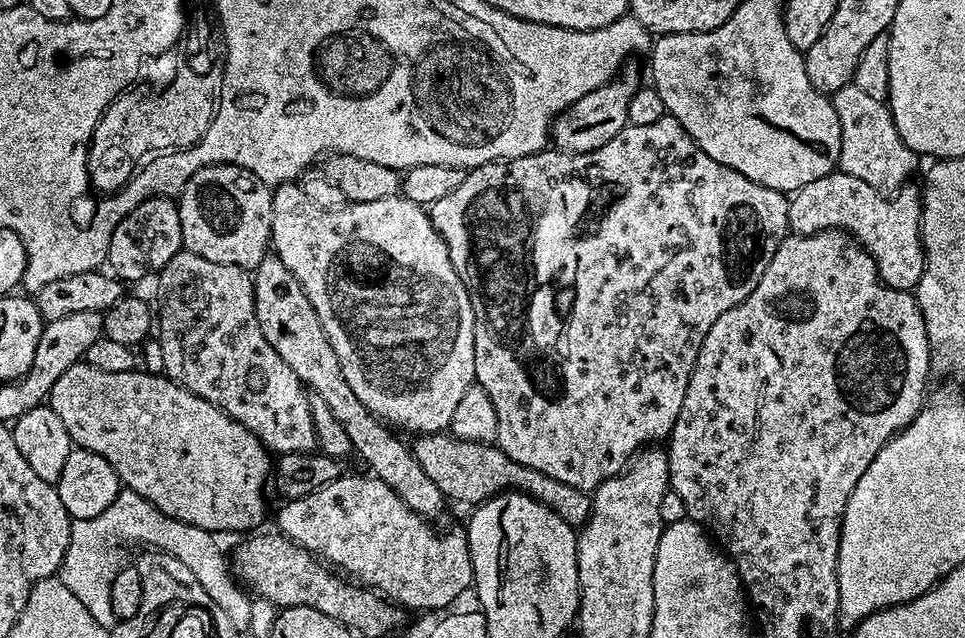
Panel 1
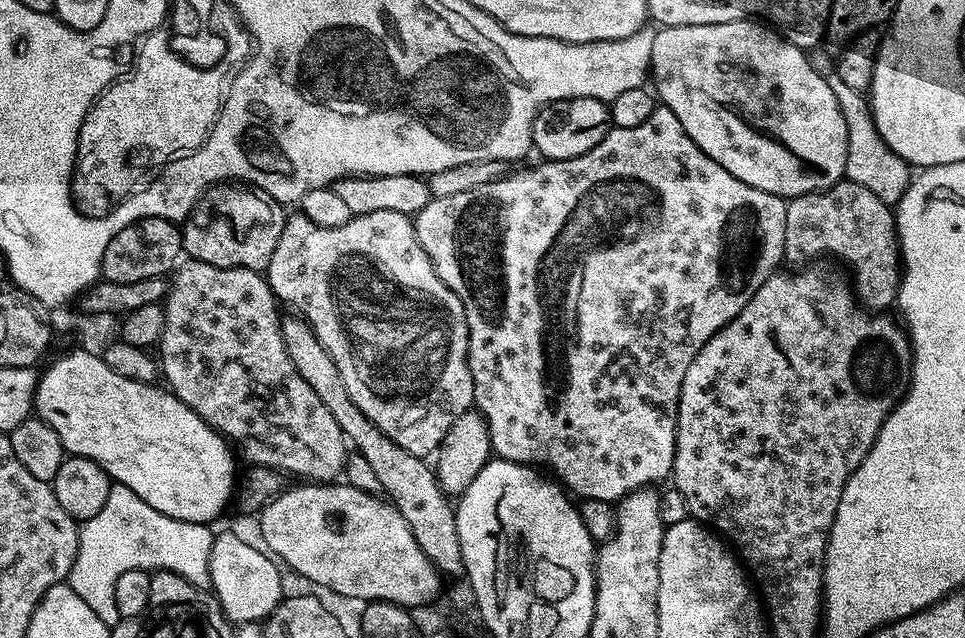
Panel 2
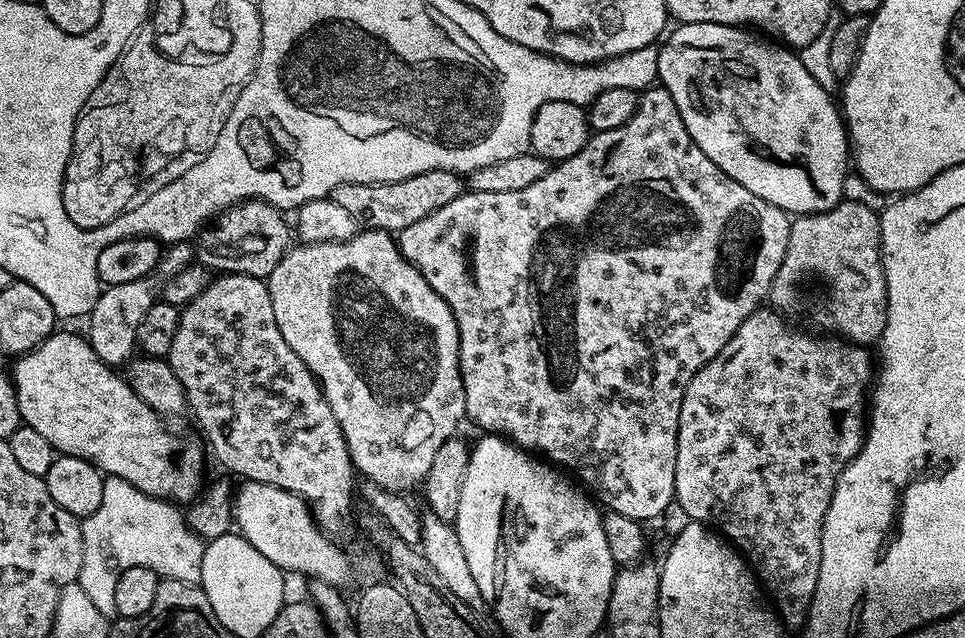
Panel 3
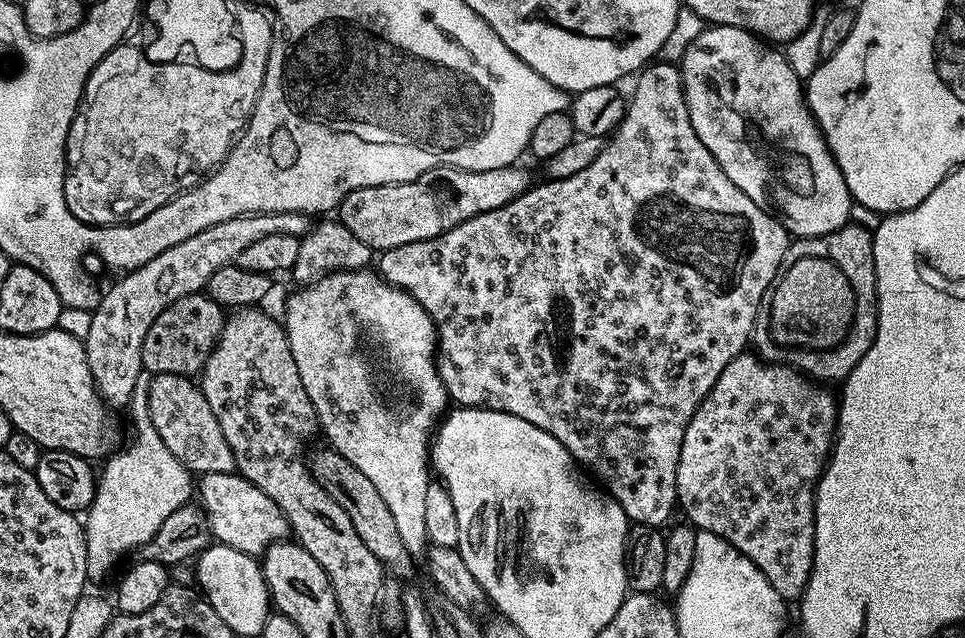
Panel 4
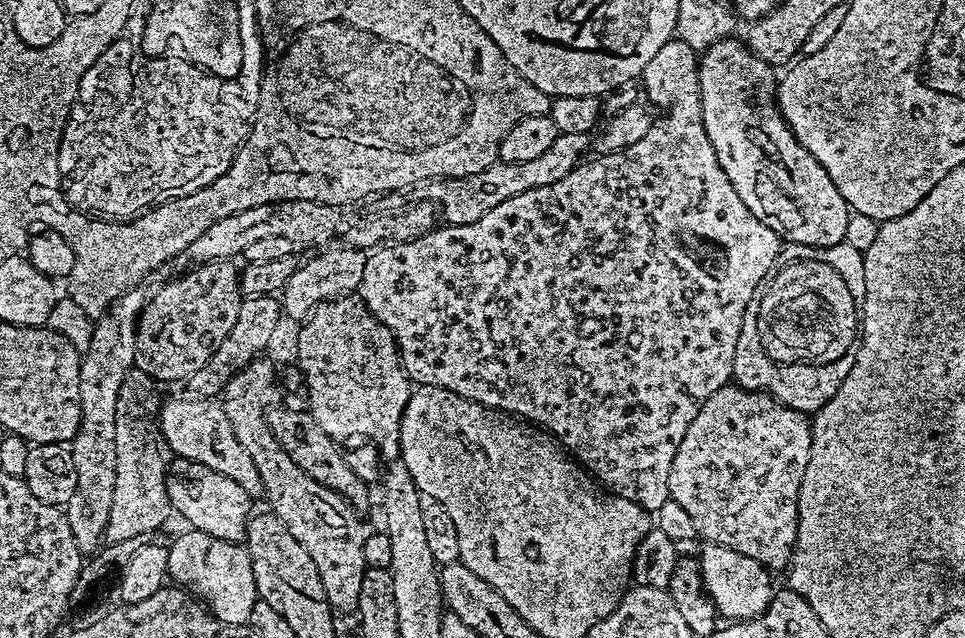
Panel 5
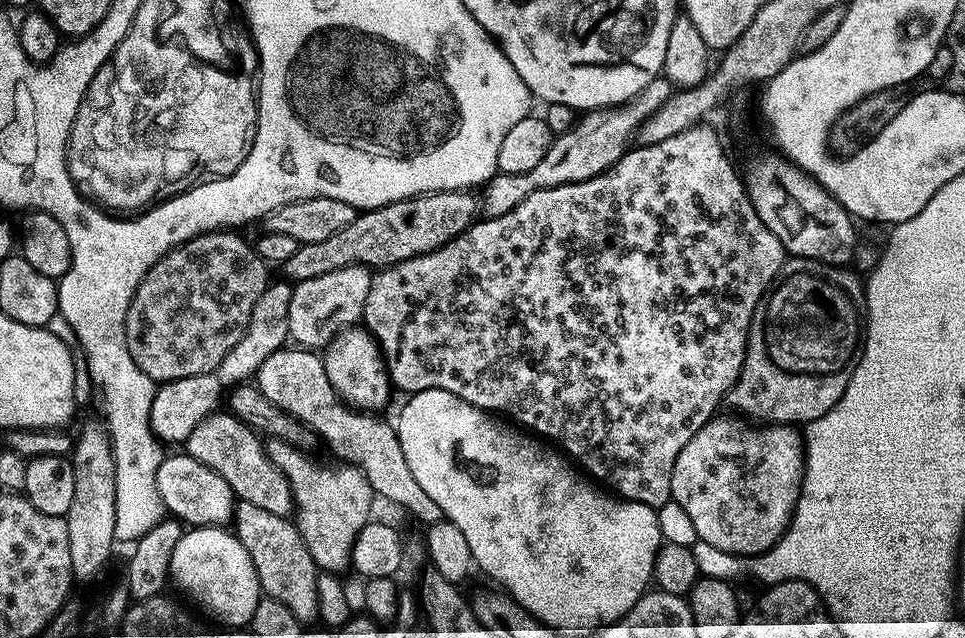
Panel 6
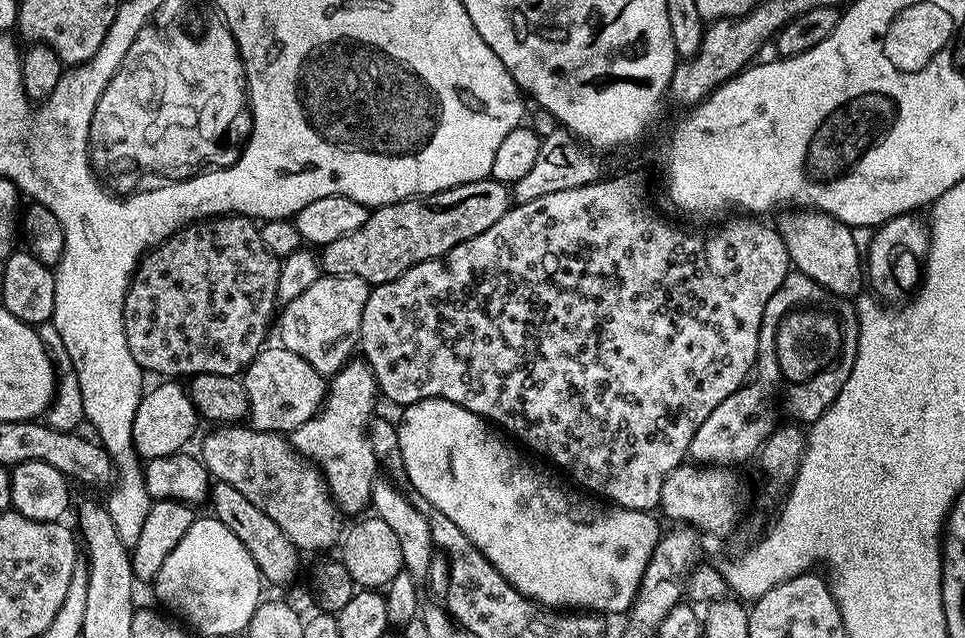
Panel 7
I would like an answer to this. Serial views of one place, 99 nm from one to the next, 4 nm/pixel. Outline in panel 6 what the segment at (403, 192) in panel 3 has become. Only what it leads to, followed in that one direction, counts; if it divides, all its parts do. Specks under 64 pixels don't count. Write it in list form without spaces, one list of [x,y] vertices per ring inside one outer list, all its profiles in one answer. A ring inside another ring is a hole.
[[[663,78],[652,80],[640,91],[635,100],[614,108],[598,108],[594,112],[581,115],[573,123],[572,127],[560,135],[557,135],[544,149],[544,157],[529,172],[522,174],[510,174],[500,172],[493,175],[483,185],[484,200],[482,196],[482,212],[485,217],[505,216],[512,208],[516,208],[532,192],[543,188],[553,188],[563,184],[582,182],[597,176],[616,164],[625,152],[629,151],[628,139],[637,135],[638,129],[643,125],[644,120],[662,102],[668,99],[674,91],[673,85]]]

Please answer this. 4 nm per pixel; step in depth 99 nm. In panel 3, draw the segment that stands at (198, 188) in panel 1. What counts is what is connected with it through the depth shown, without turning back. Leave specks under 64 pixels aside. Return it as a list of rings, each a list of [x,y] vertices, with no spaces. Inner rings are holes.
[[[233,204],[228,211],[215,217],[214,223],[207,229],[209,242],[204,248],[204,253],[201,256],[199,253],[199,263],[209,270],[217,268],[215,271],[220,274],[237,272],[267,278],[290,247],[290,224],[289,221],[288,224],[284,221],[284,216],[285,213],[272,204]]]

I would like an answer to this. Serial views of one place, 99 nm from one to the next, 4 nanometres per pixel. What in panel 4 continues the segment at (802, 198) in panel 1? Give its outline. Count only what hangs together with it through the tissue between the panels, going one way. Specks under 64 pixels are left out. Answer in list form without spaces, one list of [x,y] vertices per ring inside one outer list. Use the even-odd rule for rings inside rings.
[[[849,222],[838,231],[825,236],[796,238],[791,242],[796,248],[816,248],[816,252],[820,252],[820,260],[824,256],[830,256],[828,264],[840,271],[843,283],[857,295],[858,318],[854,318],[856,326],[851,339],[842,342],[839,351],[833,350],[827,355],[821,354],[818,358],[798,357],[798,368],[801,373],[820,382],[828,382],[824,380],[843,382],[852,373],[854,366],[858,366],[858,362],[866,354],[866,350],[870,350],[872,339],[876,333],[876,275],[874,274],[874,254],[872,253],[872,232],[869,229],[859,228],[855,222]]]

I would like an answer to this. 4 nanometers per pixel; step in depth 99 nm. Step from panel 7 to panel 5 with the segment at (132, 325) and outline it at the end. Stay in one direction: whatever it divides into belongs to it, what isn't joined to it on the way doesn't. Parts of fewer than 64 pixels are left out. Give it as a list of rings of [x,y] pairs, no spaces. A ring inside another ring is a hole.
[[[216,260],[185,271],[181,280],[172,280],[160,293],[153,295],[144,308],[136,328],[136,368],[157,382],[187,381],[210,362],[216,348],[225,341],[238,320],[242,293],[240,272],[232,260]]]

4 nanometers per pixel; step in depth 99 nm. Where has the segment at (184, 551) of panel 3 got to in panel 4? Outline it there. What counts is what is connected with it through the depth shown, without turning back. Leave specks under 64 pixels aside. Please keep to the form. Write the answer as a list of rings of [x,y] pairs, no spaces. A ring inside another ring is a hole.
[[[148,374],[141,375],[138,386],[134,386],[134,394],[132,395],[132,401],[128,404],[126,409],[127,415],[132,415],[132,441],[129,442],[128,448],[127,444],[121,447],[119,450],[112,453],[111,456],[107,457],[107,460],[103,463],[104,470],[98,474],[98,481],[96,484],[96,496],[92,500],[92,505],[86,510],[86,517],[83,521],[84,526],[84,537],[86,538],[86,570],[88,571],[89,581],[95,582],[95,580],[100,580],[128,551],[138,550],[144,543],[150,542],[155,536],[155,532],[158,531],[159,527],[162,526],[162,522],[166,518],[170,517],[170,514],[174,510],[178,510],[178,506],[189,503],[194,496],[194,476],[193,473],[188,471],[182,461],[178,458],[174,458],[174,454],[170,454],[170,450],[166,450],[166,442],[162,442],[162,438],[158,438],[158,430],[154,430],[154,422],[150,422],[150,410],[148,409],[148,387],[152,382],[152,376]]]

